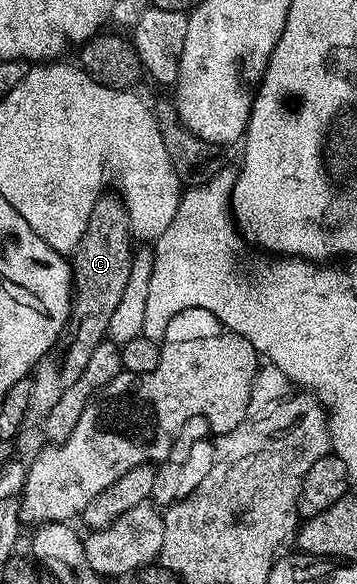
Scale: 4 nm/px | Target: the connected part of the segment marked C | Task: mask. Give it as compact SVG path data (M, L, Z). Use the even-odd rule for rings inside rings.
M103 195L92 207L92 215L88 215L86 230L82 232L82 237L78 241L78 246L74 248L72 254L72 272L74 275L74 296L70 306L70 320L58 342L39 361L30 379L31 402L28 403L29 422L38 422L44 419L48 411L60 401L60 398L73 383L79 379L80 374L92 359L92 351L100 342L107 340L110 324L114 321L114 316L118 313L118 308L122 305L122 300L126 297L126 288L130 285L130 272L134 269L134 253L130 250L132 234L129 225L129 213L121 196Z

